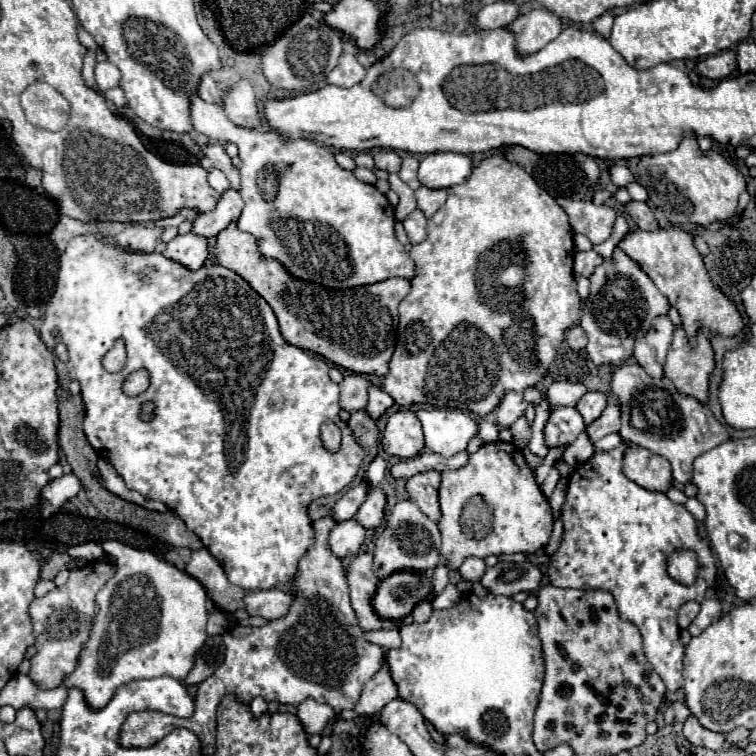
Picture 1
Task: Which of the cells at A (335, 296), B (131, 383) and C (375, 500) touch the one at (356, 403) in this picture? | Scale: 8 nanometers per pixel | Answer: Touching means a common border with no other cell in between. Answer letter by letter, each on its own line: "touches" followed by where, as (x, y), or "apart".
A: touches (364, 374)
B: apart
C: apart

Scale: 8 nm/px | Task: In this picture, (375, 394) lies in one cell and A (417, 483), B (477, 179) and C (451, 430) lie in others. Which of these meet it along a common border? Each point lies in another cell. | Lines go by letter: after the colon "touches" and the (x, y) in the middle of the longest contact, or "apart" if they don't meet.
A: apart
B: touches (386, 392)
C: apart

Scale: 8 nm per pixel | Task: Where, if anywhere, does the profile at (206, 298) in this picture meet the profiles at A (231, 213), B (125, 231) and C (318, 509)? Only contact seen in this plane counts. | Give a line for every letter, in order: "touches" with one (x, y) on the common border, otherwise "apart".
A: apart
B: touches (128, 249)
C: touches (316, 499)

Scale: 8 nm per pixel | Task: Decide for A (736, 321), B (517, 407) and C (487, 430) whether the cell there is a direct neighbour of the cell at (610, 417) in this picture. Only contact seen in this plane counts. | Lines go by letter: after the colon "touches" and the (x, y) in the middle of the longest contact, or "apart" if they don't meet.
A: apart
B: apart
C: apart

